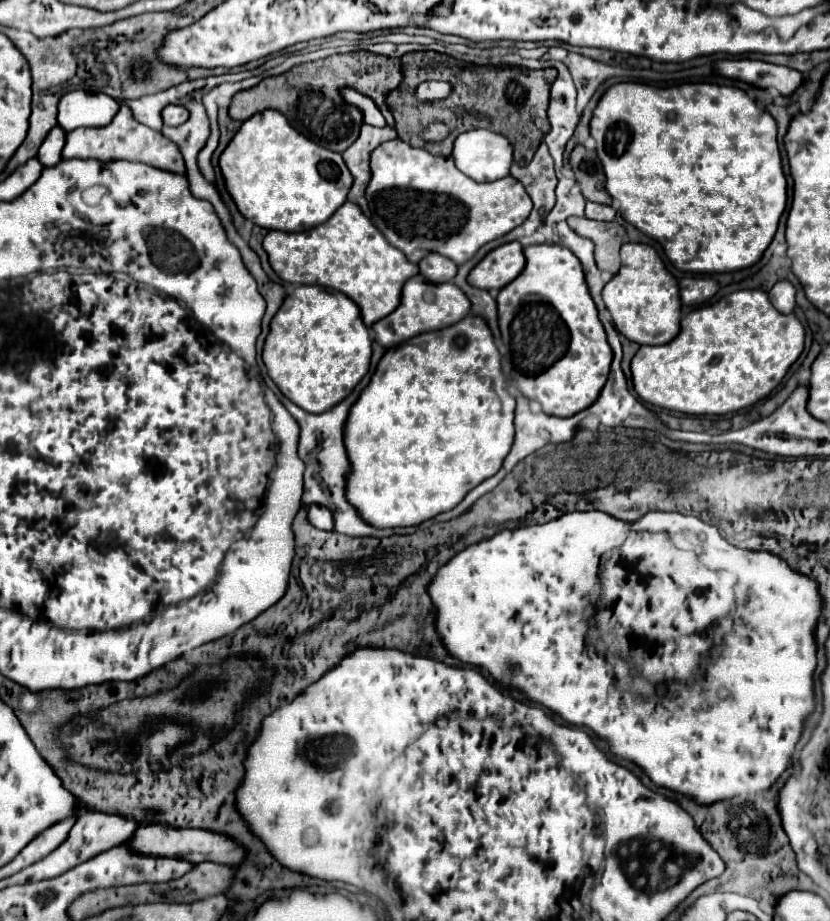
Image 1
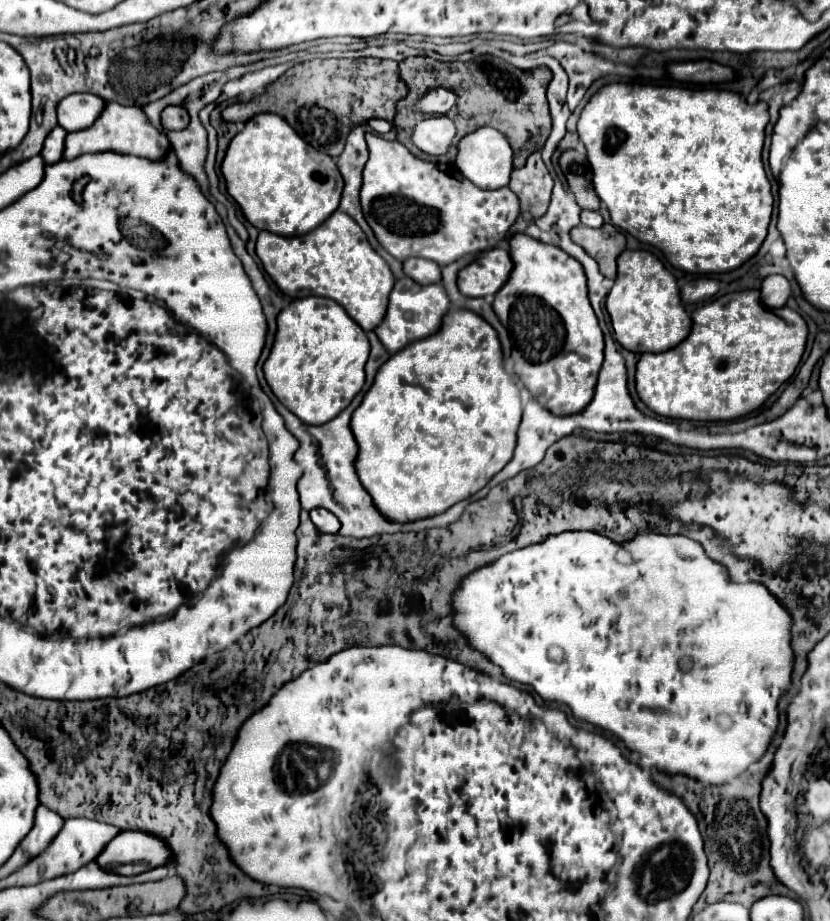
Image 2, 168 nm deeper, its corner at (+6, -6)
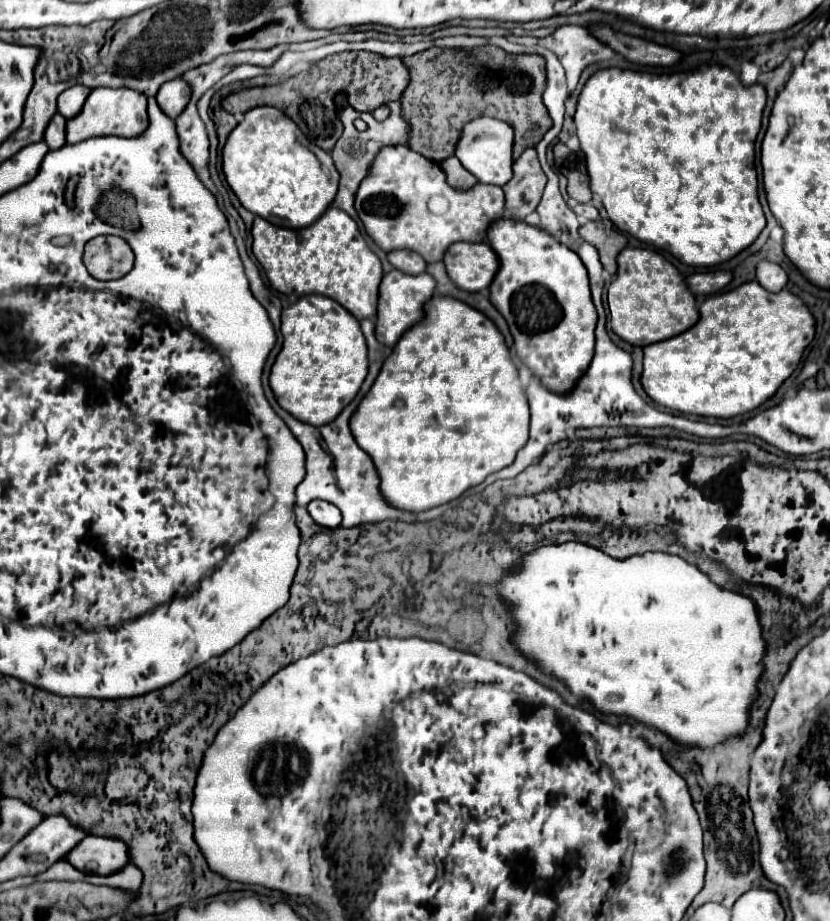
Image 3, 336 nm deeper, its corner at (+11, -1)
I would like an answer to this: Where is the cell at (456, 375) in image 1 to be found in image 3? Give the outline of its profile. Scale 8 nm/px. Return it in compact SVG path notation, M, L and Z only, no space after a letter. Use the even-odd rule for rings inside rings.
M434 295L428 301L426 315L420 321L420 325L410 327L404 333L404 337L400 337L400 341L396 343L396 347L392 349L392 353L384 361L384 365L382 365L382 369L380 369L374 385L362 397L358 409L354 411L354 415L350 419L352 435L354 435L356 443L372 457L374 467L376 467L378 477L380 477L380 493L382 493L382 497L386 499L386 503L390 507L400 509L400 511L412 511L412 513L428 511L432 507L444 505L444 503L460 497L466 489L476 487L488 475L492 475L492 473L496 473L496 471L500 471L500 469L504 469L506 465L512 463L512 459L516 457L516 451L528 439L528 419L530 419L530 413L528 413L528 401L526 401L526 395L524 395L522 386L530 385L530 379L534 377L534 373L526 365L520 365L524 363L516 355L514 339L511 346L506 347L502 333L496 329L496 325L484 313L468 307L466 303L460 303L458 299L448 299L448 297L442 297L442 295Z

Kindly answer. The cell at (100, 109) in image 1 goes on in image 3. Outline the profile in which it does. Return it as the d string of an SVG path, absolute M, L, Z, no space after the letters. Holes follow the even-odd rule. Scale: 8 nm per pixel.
M74 85L70 89L66 89L64 93L60 93L58 97L58 113L66 119L72 119L80 113L86 97L90 95L90 89L84 85Z

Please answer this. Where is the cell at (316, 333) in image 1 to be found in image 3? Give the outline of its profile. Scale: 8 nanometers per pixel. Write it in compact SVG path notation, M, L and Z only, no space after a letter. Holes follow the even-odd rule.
M306 295L282 311L284 343L270 371L270 387L282 409L308 425L330 423L358 393L368 373L360 323L324 295Z

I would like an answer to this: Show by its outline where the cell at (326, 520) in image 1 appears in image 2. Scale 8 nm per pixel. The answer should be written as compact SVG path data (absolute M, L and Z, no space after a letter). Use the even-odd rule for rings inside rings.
M315 508L311 510L311 520L315 524L317 530L325 532L325 534L337 534L339 528L341 528L341 522L337 520L335 514L331 514L329 510L325 508Z

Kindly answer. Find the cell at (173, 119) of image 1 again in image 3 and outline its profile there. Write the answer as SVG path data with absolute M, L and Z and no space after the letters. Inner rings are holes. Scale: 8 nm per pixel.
M174 79L172 83L164 83L164 87L160 87L160 91L156 95L160 109L170 119L176 119L184 111L188 99L190 99L190 87L182 79Z

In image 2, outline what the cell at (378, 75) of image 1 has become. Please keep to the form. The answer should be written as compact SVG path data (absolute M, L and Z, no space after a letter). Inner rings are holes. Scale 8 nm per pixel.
M317 58L289 68L265 94L261 94L261 98L231 104L221 114L227 122L247 122L255 114L275 112L285 118L307 144L337 158L343 152L345 138L353 126L373 118L393 122L397 114L395 106L405 94L407 86L399 78L399 64L395 60Z

